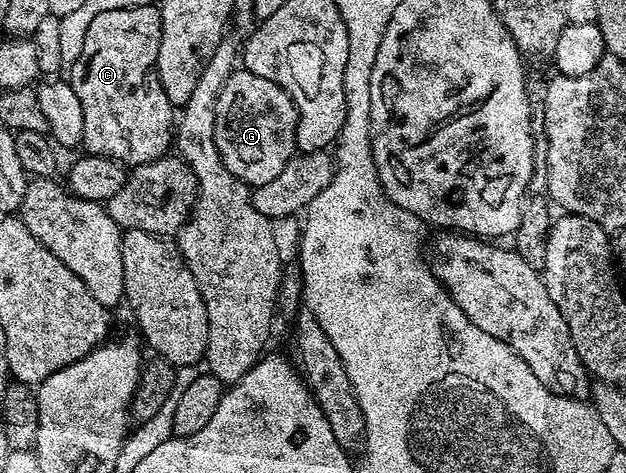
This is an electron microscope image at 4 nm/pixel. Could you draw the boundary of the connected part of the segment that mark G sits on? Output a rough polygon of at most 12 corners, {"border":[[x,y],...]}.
{"border":[[238,69],[215,101],[215,149],[250,188],[297,151],[295,101]]}

